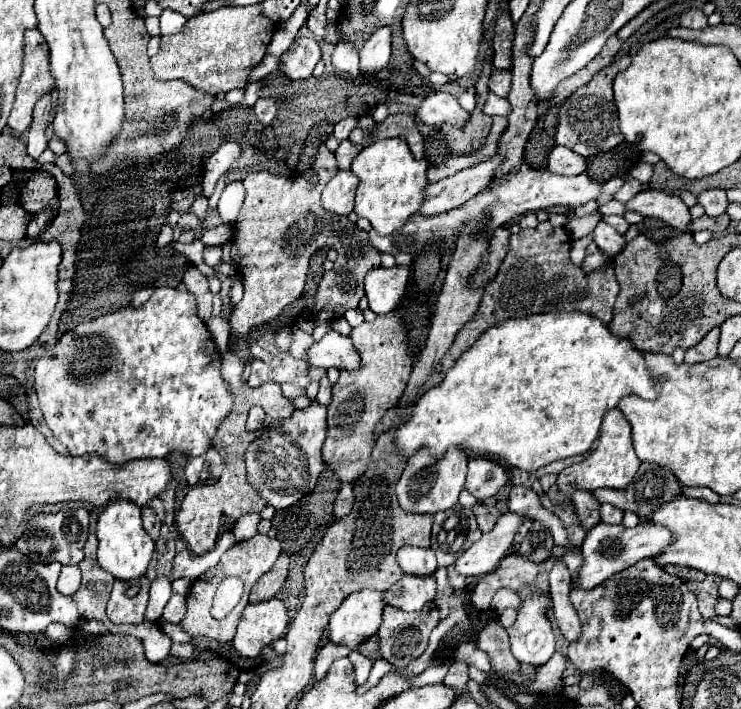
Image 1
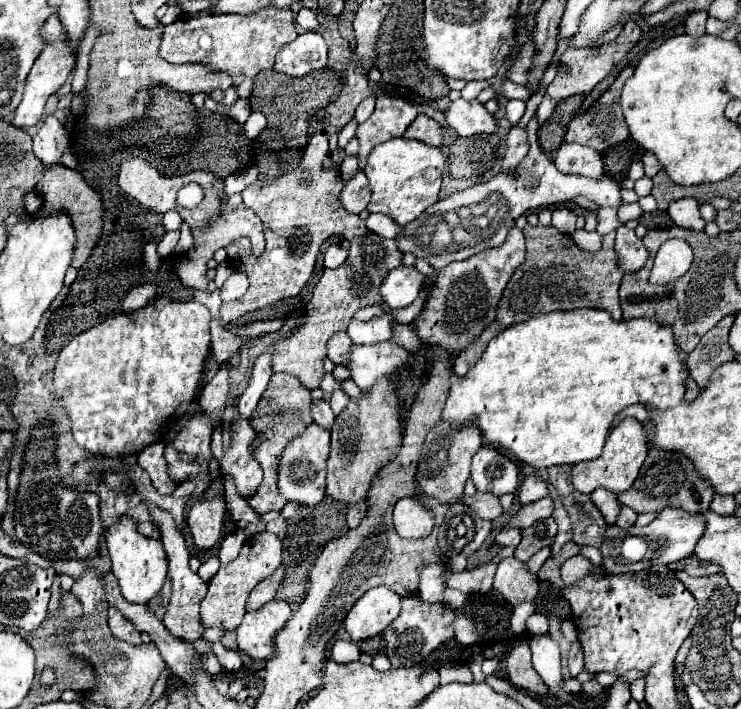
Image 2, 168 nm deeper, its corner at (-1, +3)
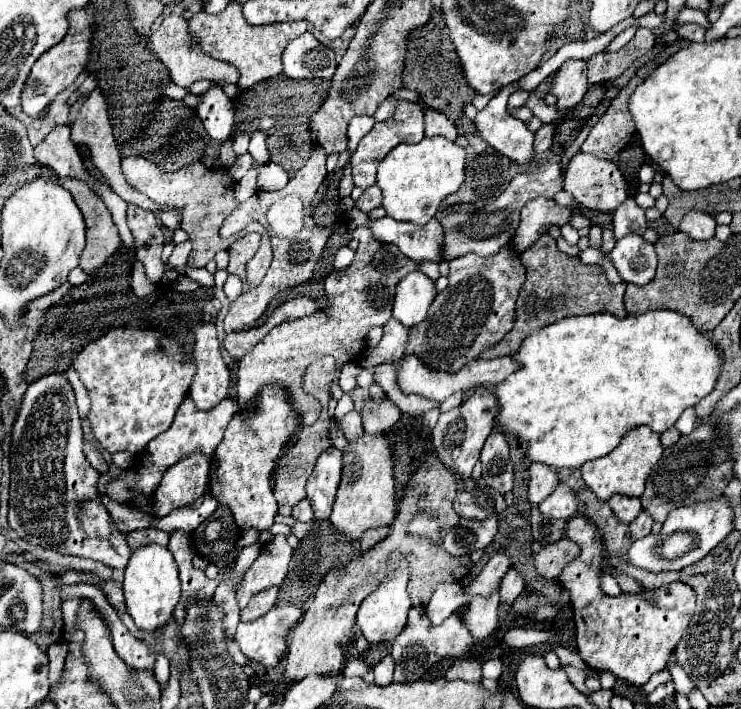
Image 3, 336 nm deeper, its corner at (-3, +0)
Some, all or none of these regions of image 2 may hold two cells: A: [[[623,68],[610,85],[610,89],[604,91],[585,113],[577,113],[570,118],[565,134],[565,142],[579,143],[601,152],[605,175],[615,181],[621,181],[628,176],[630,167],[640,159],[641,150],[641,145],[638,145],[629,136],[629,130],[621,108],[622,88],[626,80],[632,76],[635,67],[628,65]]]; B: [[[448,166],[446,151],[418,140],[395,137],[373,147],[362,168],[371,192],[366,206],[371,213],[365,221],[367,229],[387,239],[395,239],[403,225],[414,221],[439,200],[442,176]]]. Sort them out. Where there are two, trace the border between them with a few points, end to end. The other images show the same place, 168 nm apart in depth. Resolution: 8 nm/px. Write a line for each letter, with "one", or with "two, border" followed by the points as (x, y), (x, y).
A: two, border (629, 137), (615, 144), (601, 152)
B: two, border (371, 214), (380, 212), (390, 216), (401, 226)

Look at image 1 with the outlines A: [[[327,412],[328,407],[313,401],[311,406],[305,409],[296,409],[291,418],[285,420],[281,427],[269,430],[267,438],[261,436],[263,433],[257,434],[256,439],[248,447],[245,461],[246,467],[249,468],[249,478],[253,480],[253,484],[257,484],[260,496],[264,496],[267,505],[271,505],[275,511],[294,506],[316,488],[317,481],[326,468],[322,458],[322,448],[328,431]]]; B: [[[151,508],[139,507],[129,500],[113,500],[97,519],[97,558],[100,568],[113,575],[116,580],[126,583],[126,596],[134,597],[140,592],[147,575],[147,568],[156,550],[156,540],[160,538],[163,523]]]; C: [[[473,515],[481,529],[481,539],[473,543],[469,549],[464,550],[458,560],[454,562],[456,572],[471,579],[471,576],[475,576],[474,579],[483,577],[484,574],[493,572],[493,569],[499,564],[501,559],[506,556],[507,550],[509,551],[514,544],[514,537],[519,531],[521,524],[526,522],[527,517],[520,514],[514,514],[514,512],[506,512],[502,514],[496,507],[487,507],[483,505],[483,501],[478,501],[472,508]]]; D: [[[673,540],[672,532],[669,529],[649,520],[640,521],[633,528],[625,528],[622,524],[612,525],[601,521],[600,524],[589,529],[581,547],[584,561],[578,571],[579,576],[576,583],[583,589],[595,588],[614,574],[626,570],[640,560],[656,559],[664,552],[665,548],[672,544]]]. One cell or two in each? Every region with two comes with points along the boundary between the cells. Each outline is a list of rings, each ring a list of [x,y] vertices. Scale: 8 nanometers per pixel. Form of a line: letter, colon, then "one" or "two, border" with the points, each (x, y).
A: one
B: two, border (142, 507), (141, 525), (154, 541)
C: two, border (501, 513), (492, 528), (482, 533)
D: one

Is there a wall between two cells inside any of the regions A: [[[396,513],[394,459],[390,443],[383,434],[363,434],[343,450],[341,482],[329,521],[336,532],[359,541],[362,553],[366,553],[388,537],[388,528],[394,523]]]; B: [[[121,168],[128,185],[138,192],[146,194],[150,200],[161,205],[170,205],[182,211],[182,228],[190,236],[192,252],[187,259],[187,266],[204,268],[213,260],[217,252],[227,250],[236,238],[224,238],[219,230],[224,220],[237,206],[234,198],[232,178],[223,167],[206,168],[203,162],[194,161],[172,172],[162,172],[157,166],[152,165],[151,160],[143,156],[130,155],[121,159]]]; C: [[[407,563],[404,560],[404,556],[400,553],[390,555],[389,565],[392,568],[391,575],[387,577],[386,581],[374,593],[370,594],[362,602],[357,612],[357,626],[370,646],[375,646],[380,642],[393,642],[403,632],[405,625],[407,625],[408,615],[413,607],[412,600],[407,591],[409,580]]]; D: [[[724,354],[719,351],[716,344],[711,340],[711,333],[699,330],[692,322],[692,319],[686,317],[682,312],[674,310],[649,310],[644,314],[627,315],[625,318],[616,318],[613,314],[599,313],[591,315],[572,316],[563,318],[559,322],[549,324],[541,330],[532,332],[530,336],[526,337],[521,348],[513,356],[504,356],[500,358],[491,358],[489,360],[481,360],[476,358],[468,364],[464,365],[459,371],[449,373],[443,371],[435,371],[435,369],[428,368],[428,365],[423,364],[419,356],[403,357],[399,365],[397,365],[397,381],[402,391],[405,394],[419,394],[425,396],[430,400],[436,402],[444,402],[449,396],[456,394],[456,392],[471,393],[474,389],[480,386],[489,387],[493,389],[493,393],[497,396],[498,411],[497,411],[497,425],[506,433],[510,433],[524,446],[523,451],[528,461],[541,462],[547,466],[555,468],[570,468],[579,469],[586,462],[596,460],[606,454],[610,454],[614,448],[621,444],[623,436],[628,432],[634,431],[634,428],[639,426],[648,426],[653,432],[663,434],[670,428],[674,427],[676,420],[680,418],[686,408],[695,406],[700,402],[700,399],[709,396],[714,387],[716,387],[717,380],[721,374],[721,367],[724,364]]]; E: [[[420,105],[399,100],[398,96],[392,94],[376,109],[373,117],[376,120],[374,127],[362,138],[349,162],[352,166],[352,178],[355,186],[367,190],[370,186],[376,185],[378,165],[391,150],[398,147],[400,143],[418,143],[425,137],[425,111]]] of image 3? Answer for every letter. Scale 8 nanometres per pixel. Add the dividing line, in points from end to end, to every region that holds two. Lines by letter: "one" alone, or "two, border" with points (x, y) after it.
A: two, border (387, 528), (380, 526), (368, 529), (359, 541)
B: one
C: one
D: two, border (513, 354), (520, 365), (515, 371), (491, 387)
E: two, border (400, 100), (390, 119), (376, 122)

